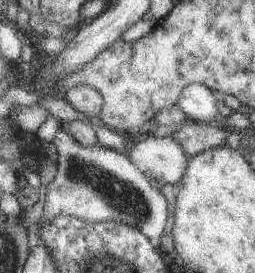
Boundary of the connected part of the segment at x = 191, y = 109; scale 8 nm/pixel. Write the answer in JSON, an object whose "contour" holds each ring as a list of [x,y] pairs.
{"contour":[[[192,83],[183,90],[178,106],[189,119],[213,123],[220,117],[217,92],[203,84]]]}

